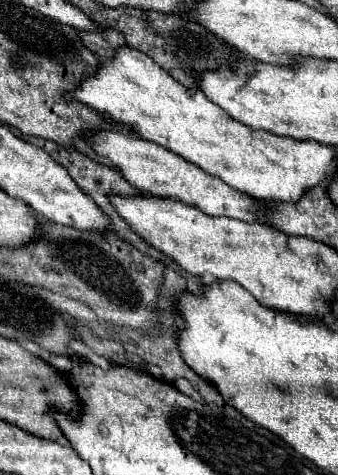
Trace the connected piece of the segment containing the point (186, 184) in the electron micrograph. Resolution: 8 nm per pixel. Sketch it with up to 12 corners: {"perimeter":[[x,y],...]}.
{"perimeter":[[116,129],[84,141],[138,191],[256,221],[250,195]]}

